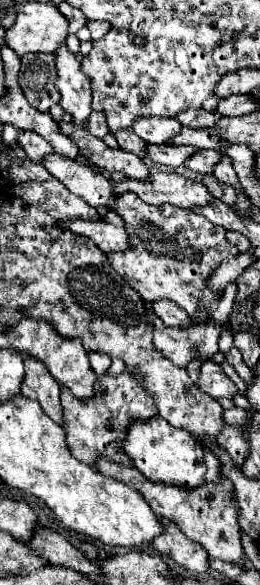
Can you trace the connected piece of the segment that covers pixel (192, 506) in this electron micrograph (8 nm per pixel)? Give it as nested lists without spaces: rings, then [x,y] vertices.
[[[100,459],[96,467],[102,475],[136,487],[158,517],[166,517],[172,523],[176,523],[176,527],[180,527],[180,531],[188,539],[200,543],[212,559],[244,563],[244,551],[240,545],[240,525],[236,513],[238,507],[232,499],[232,483],[226,481],[224,477],[220,477],[220,483],[204,483],[192,491],[184,491],[182,487],[160,487],[160,483],[144,479],[144,475],[140,475],[140,471],[136,471],[130,465]]]

